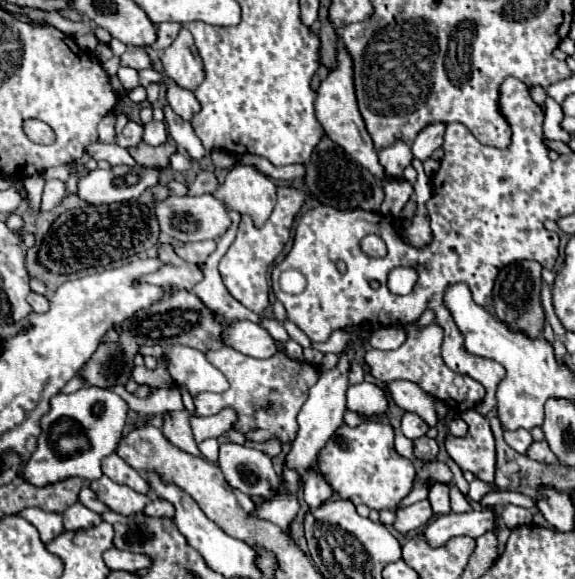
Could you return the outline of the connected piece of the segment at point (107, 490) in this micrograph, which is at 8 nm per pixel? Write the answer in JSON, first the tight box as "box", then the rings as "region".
{"box":[89,477,151,515],"region":[[[101,477],[93,483],[89,483],[89,487],[95,491],[95,495],[115,513],[119,515],[135,515],[141,513],[145,509],[147,503],[151,503],[151,497],[145,493],[137,493],[127,485],[119,485],[115,481],[111,481],[109,477]]]}

